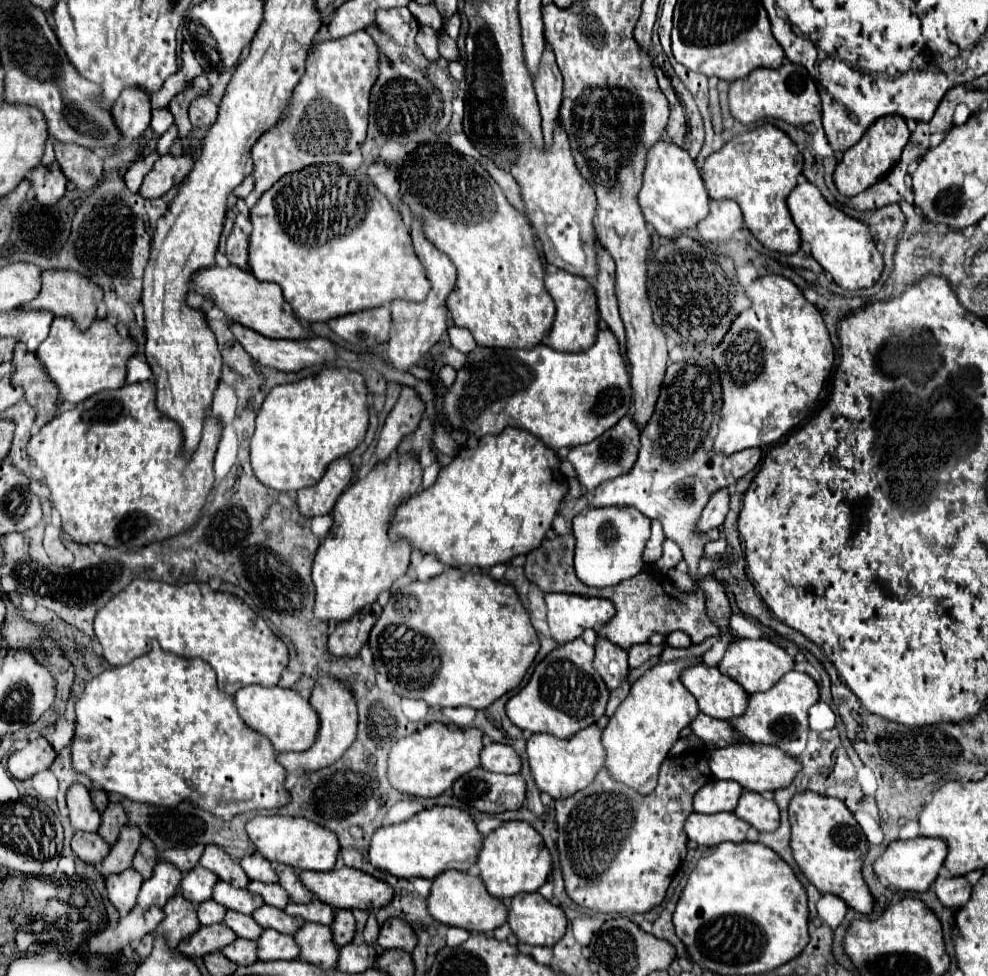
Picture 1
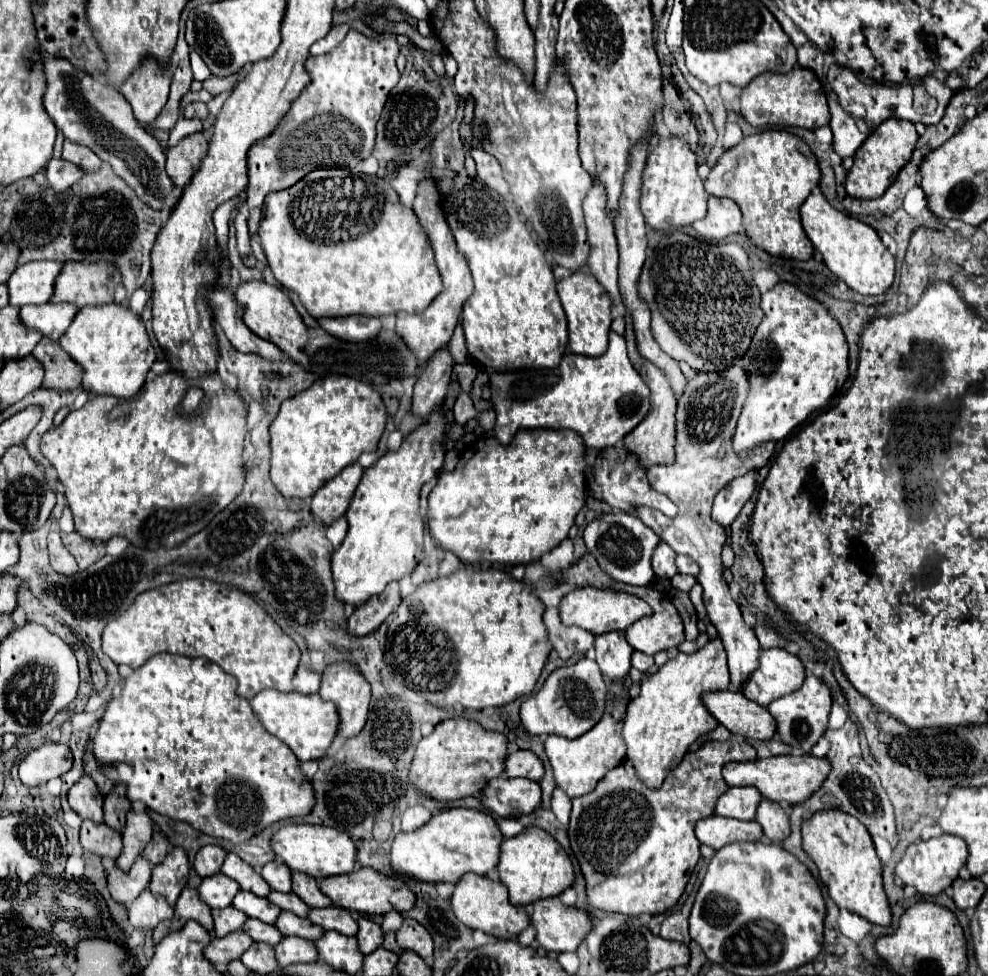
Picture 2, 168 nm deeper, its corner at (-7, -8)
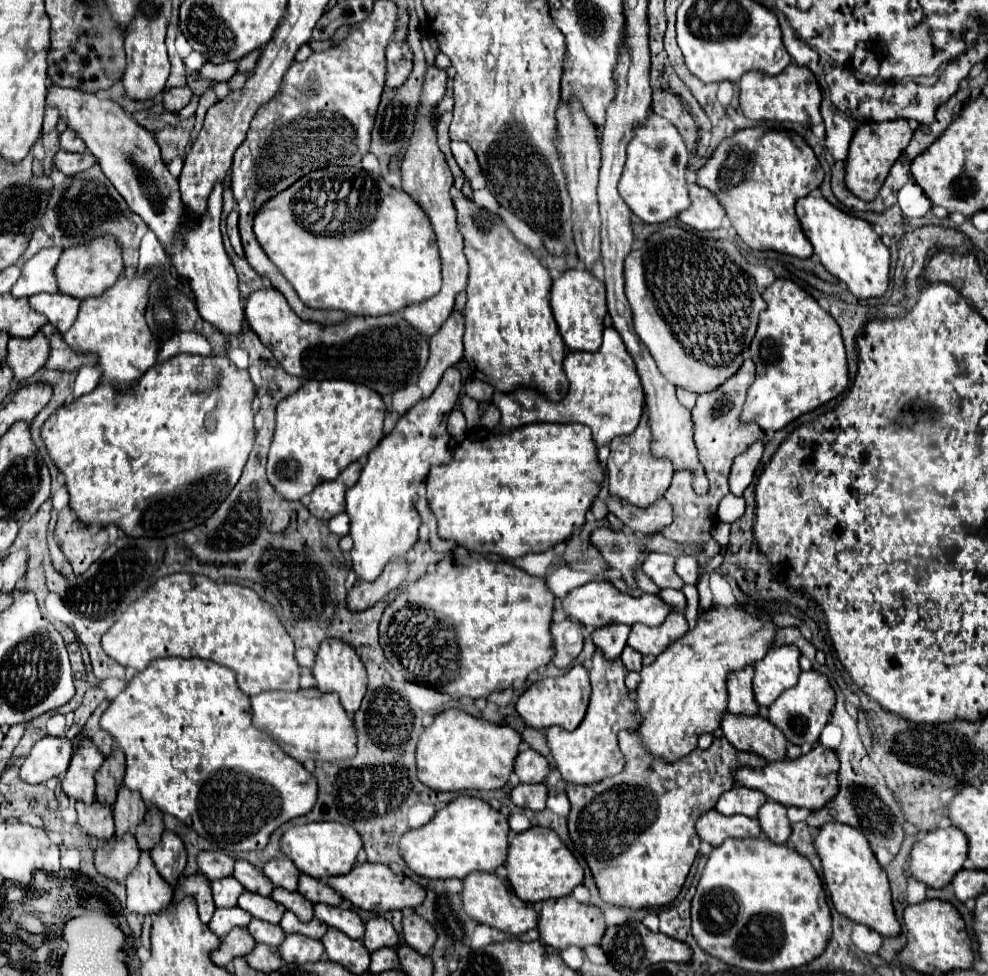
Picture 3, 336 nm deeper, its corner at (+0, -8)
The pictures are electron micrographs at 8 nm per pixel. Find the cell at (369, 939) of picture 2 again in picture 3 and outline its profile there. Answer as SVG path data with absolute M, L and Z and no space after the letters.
M372 917L366 923L366 935L362 939L366 949L372 953L382 947L396 947L398 945L398 933L394 931L392 923L384 917Z

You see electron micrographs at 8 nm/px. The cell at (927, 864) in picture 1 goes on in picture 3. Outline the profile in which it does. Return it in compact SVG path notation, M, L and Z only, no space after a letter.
M948 827L948 829L934 829L928 833L920 833L910 855L910 875L918 881L924 881L932 889L942 889L950 885L952 877L964 867L968 857L968 839L962 831Z

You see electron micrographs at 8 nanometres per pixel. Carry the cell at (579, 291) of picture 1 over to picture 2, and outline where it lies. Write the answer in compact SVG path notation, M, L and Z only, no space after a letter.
M573 273L567 279L561 279L557 283L557 293L561 299L561 305L565 309L567 321L569 321L569 349L571 353L579 355L603 355L607 351L607 337L611 327L611 299L607 291L599 285L599 281L593 275L587 273Z

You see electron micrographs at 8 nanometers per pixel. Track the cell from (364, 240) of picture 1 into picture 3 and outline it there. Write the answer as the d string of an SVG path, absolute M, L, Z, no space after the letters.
M336 167L336 169L322 169L322 171L314 171L314 173L304 175L294 185L290 185L284 193L278 193L274 199L270 199L258 211L258 215L254 219L254 233L256 233L256 239L260 241L264 253L270 257L270 261L292 283L292 287L300 295L300 299L308 307L314 307L314 309L340 309L340 311L346 311L352 315L384 315L384 313L394 313L394 311L408 307L412 303L426 301L442 287L440 253L438 253L436 235L434 235L434 229L428 221L428 215L418 207L418 203L414 203L414 199L408 193L390 187L380 175L372 175L360 167Z

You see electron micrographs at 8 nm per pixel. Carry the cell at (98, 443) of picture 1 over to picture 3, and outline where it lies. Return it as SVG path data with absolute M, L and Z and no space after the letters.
M178 353L168 361L156 363L136 383L124 385L124 389L116 389L116 385L108 385L108 381L102 381L92 393L86 393L70 401L68 405L62 405L60 409L56 409L56 413L52 413L46 419L46 423L42 425L42 439L46 443L50 457L54 459L54 463L66 477L66 487L70 493L70 507L82 523L90 527L106 527L114 523L128 537L168 537L172 533L186 531L204 523L218 509L218 505L228 497L228 493L234 489L234 485L238 483L242 475L242 469L254 445L256 429L254 429L252 399L256 397L256 389L254 389L254 383L250 381L248 371L238 369L226 355L212 353L210 357Z

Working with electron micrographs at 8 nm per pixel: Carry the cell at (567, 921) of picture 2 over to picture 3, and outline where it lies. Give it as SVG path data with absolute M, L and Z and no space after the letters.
M560 897L560 899L548 899L542 903L538 931L542 935L544 945L550 945L554 949L562 951L562 949L568 949L570 945L584 949L588 945L600 945L606 931L606 921L604 921L604 913L596 905L580 903L574 897Z

